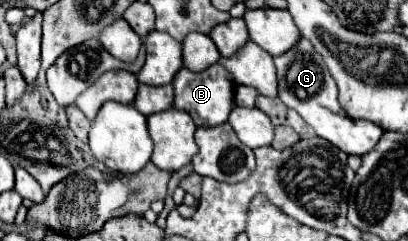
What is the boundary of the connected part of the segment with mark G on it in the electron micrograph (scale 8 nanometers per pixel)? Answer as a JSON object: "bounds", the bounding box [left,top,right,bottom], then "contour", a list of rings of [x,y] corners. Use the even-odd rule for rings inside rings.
{"bounds":[273,37,383,155],"contour":[[[301,37],[291,51],[273,59],[277,69],[277,83],[279,83],[279,99],[289,107],[295,109],[321,139],[327,139],[347,155],[365,155],[369,153],[383,135],[383,129],[377,123],[365,119],[349,119],[349,115],[341,109],[337,101],[337,83],[327,71],[323,57],[311,47],[311,41]]]}

